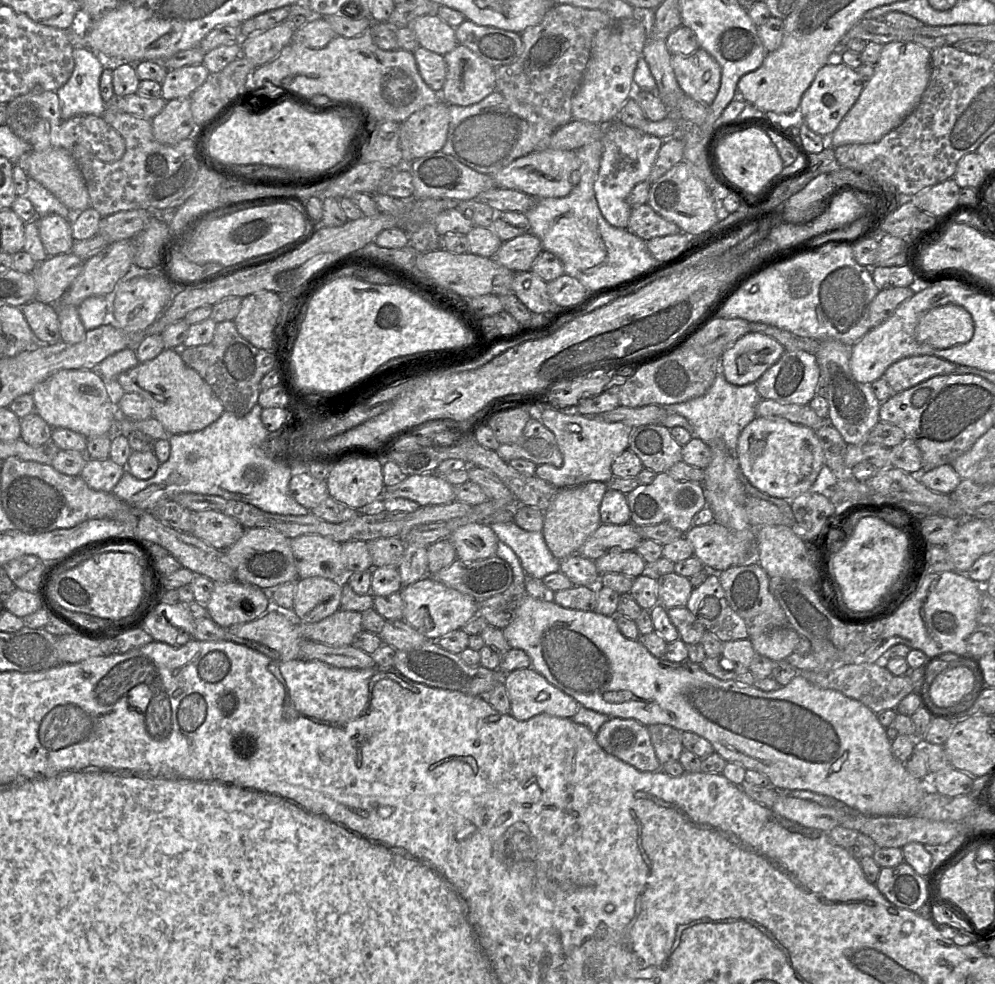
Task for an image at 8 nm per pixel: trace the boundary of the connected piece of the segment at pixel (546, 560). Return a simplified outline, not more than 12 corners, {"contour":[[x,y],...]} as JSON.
{"contour":[[513,521],[490,525],[518,556],[529,578],[558,572],[542,531]]}

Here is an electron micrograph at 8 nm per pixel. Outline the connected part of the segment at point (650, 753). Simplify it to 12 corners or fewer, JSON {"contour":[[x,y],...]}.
{"contour":[[610,718],[596,740],[640,771],[661,768],[647,726]]}

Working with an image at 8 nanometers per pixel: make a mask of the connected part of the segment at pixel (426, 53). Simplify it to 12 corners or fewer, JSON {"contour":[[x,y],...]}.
{"contour":[[422,46],[413,51],[419,73],[435,92],[447,74],[444,56]]}

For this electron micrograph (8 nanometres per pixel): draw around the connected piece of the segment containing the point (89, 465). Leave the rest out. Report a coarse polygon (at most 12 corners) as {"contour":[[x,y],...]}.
{"contour":[[87,459],[80,477],[96,491],[112,492],[125,467]]}

